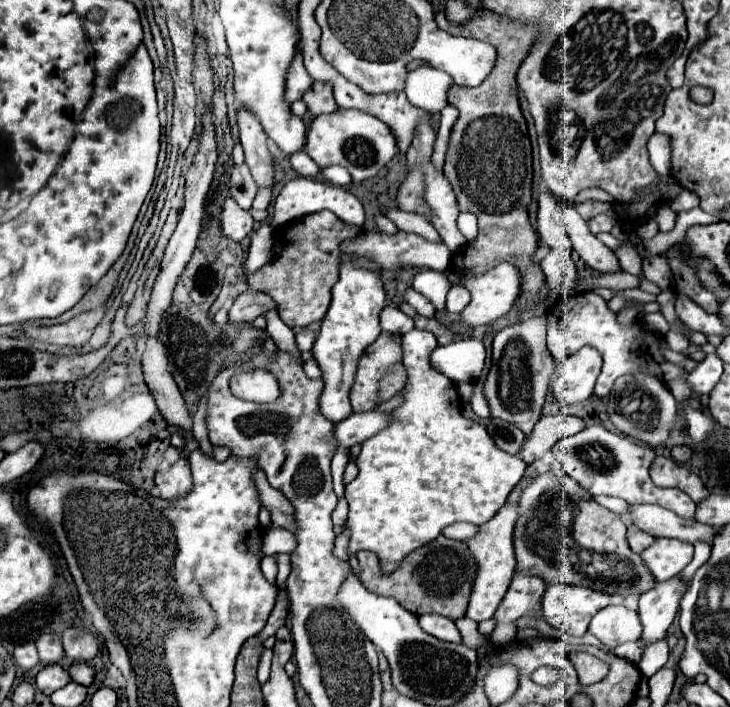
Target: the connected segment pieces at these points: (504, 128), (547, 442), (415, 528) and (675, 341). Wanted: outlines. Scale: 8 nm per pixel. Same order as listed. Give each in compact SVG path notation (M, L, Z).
M482 10L476 14L474 20L470 20L466 26L460 26L460 36L470 36L478 38L482 42L488 42L496 48L498 58L496 66L490 72L490 76L476 88L466 88L466 86L450 86L448 92L448 104L458 108L460 116L452 128L450 134L450 146L446 154L446 164L444 164L444 176L448 178L460 212L472 212L478 218L478 236L474 242L466 244L462 250L458 250L452 258L453 270L457 272L468 272L468 274L482 274L494 264L500 264L504 260L518 264L518 270L522 272L522 292L516 300L516 308L526 310L540 298L540 290L544 288L544 272L540 264L532 258L532 254L538 248L538 236L528 220L528 204L532 200L532 148L526 132L526 120L520 112L518 104L518 86L516 86L516 72L522 64L522 60L530 54L530 48L538 36L538 28L534 24L520 24L514 22L506 16L494 16L488 10Z
M558 414L558 416L544 416L534 426L532 434L524 440L522 452L518 454L526 464L532 464L534 460L540 460L552 446L566 438L580 432L586 424L580 418L574 418L570 414Z
M412 330L404 334L402 348L408 374L408 380L400 390L402 404L390 412L388 426L362 444L362 452L356 460L360 472L344 492L350 506L346 520L346 526L350 528L348 556L354 556L360 550L372 550L380 560L402 562L414 548L436 540L442 528L448 526L446 520L490 520L504 506L510 490L526 470L526 464L518 456L502 452L494 440L490 440L482 424L464 418L456 386L430 366L430 352L436 348L436 337L432 332Z
M680 324L678 328L674 328L674 330L670 330L668 334L666 334L666 340L668 340L668 346L670 346L670 350L674 350L674 352L684 352L686 348L688 348L688 342L686 342L686 338L680 334L680 330L682 330L684 326Z

